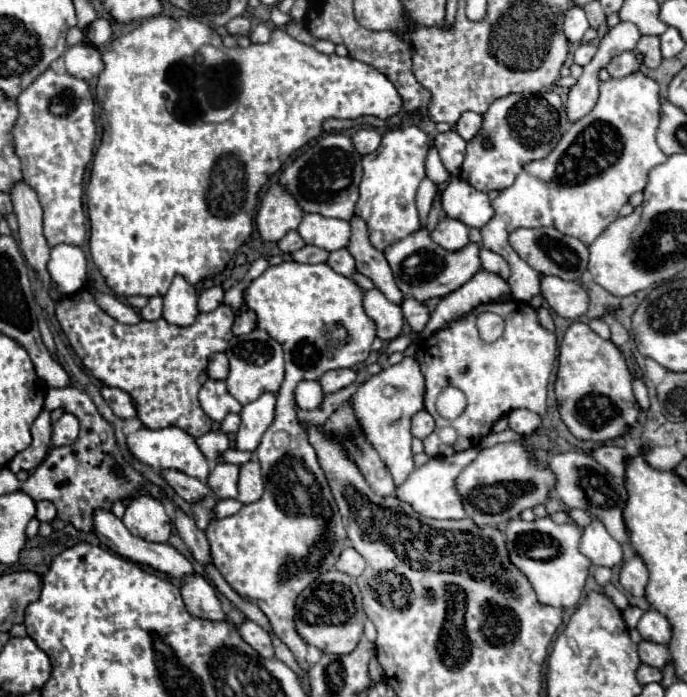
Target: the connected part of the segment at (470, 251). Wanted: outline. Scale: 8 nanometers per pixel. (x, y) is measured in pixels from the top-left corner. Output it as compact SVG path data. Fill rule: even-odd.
M424 179L420 183L418 195L416 195L416 205L418 205L422 227L416 233L402 239L400 243L394 243L392 247L388 247L388 251L384 251L386 261L388 261L388 265L394 273L398 289L404 293L404 297L412 297L420 303L426 301L426 299L444 297L444 295L456 291L482 267L476 243L468 243L460 251L446 251L430 239L430 233L428 233L426 225L428 225L428 213L432 209L434 195L436 195L436 185L430 179Z

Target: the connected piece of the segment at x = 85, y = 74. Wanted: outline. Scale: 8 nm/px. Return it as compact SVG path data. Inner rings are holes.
M86 43L68 47L68 51L64 53L64 61L66 61L66 71L84 81L98 77L104 71L104 61L100 51Z

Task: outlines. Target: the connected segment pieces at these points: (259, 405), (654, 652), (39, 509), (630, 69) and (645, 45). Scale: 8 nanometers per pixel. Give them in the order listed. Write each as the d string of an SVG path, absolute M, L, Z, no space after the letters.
M264 393L256 401L242 407L240 413L242 425L236 433L236 449L254 451L258 447L264 431L274 423L274 405L276 405L276 395Z
M642 641L638 645L638 655L640 655L642 663L658 667L658 669L662 669L668 661L668 649L664 645L652 643L652 641Z
M44 501L36 503L36 519L38 519L38 521L50 523L54 517L56 517L56 509L54 509L52 503L44 503Z
M626 51L626 53L618 55L618 57L614 57L614 59L608 63L608 67L606 67L606 71L608 71L614 79L622 79L622 77L626 77L626 75L632 75L632 73L636 73L638 69L640 69L640 61L636 59L636 55L634 55L632 51Z
M642 37L636 45L636 51L642 55L642 61L648 69L656 69L662 61L660 55L660 41L658 37Z

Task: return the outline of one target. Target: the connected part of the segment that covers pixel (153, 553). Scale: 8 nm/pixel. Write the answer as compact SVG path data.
M96 511L96 515L94 515L94 533L96 533L96 537L98 537L106 547L110 547L114 553L118 553L118 555L124 557L124 559L130 559L130 561L134 561L134 563L152 567L154 571L160 571L160 573L170 575L170 577L174 577L174 579L184 579L184 577L188 577L188 575L194 575L192 563L190 563L180 551L176 551L170 543L148 543L148 541L144 541L144 539L140 539L140 537L134 537L134 535L124 527L124 523L122 523L118 517L114 517L110 511Z

